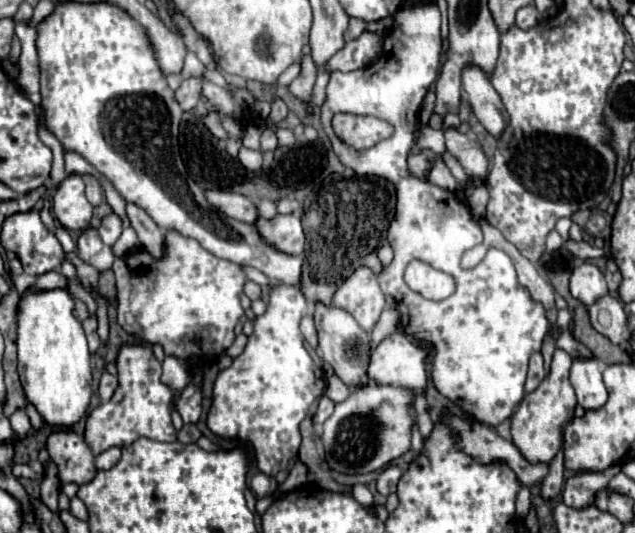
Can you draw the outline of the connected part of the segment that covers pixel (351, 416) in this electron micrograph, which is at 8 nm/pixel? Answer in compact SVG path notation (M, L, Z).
M359 386L351 392L351 396L345 402L339 402L335 406L335 412L325 420L323 424L323 448L325 448L325 460L331 470L343 472L343 474L367 474L375 472L379 468L385 468L391 460L403 456L411 450L411 430L417 424L415 420L415 390L401 388L401 386Z

